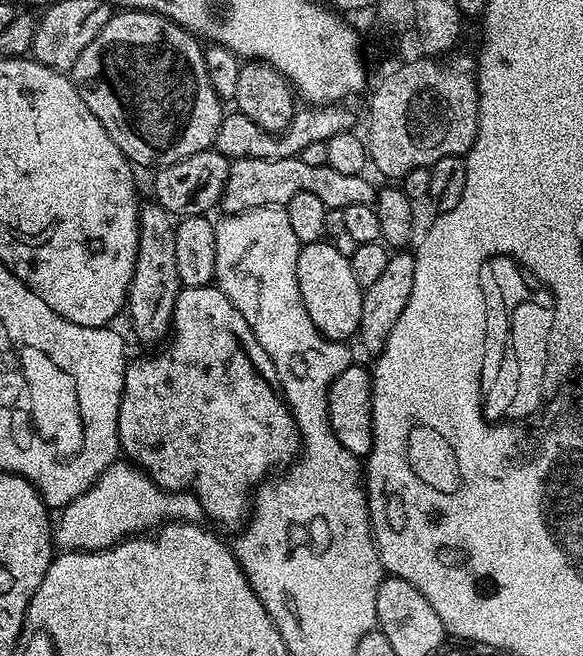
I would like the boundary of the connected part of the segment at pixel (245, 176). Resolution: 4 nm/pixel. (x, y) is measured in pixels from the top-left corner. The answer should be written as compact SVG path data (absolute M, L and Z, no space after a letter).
M242 158L228 165L228 177L224 192L220 196L219 207L227 215L233 216L246 210L267 208L269 206L287 206L290 198L299 192L315 194L327 208L345 208L346 206L375 205L377 185L367 180L367 175L347 176L338 174L330 165L306 166L299 158Z

